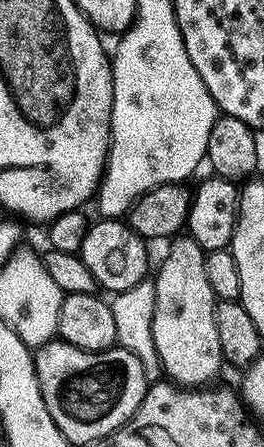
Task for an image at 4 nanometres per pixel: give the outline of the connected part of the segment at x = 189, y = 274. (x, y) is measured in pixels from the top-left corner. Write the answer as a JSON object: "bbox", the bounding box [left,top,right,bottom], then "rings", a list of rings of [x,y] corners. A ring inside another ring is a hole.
{"bbox":[153,235,224,391],"rings":[[[182,235],[170,246],[170,254],[158,273],[158,282],[153,282],[153,334],[156,351],[165,369],[165,376],[173,384],[194,391],[206,387],[222,373],[224,358],[220,331],[216,327],[216,298],[212,291],[212,283],[208,283],[206,259],[208,254],[189,235]]]}

